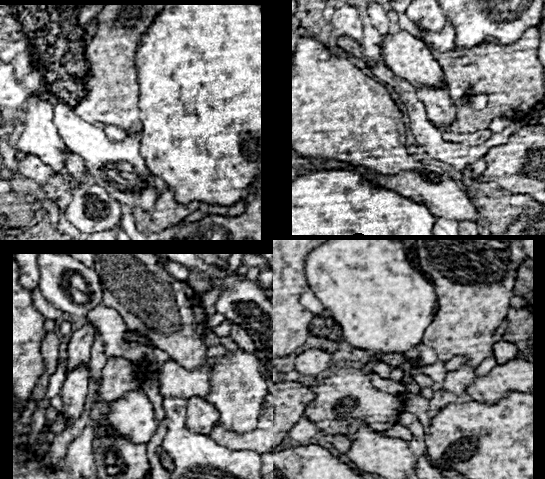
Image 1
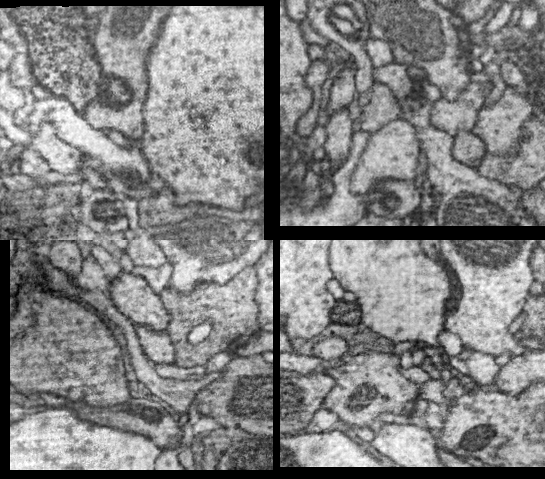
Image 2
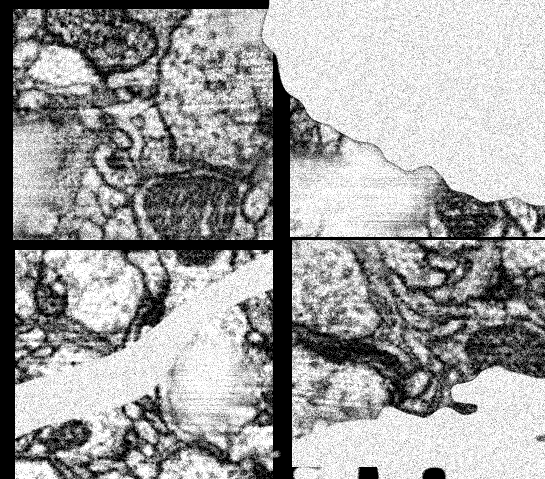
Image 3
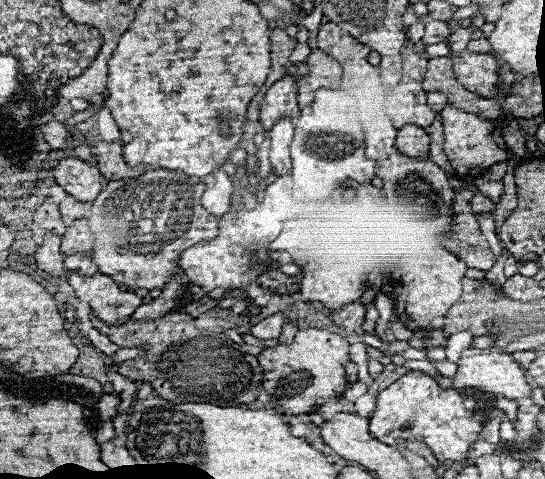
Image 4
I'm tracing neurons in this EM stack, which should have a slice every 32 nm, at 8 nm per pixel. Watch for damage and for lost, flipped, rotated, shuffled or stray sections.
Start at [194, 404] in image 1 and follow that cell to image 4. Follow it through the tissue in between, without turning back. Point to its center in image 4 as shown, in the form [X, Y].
[413, 141]

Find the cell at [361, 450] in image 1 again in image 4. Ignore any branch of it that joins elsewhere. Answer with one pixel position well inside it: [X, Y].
[348, 435]

